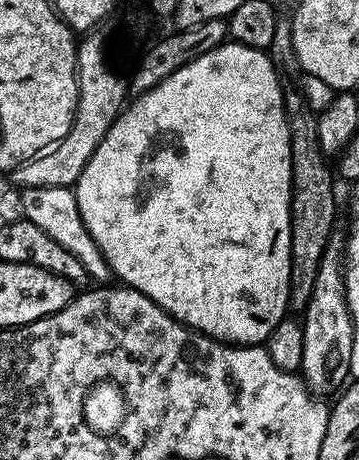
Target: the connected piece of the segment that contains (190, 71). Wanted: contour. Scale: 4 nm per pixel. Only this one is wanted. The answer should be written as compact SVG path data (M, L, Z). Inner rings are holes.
M227 40L223 42L222 45L217 46L212 52L204 52L204 56L200 56L196 60L189 62L186 66L179 68L175 74L168 76L168 80L156 84L151 90L147 90L145 94L137 95L137 97L123 109L122 113L119 114L118 119L112 124L112 128L108 128L108 132L104 136L104 140L100 140L96 152L92 152L92 156L84 168L84 172L80 172L77 183L73 187L73 191L76 196L76 204L80 208L80 216L88 228L92 240L96 240L98 250L106 258L106 263L110 265L113 277L117 279L119 283L129 286L131 290L138 290L144 296L151 298L160 308L164 308L168 311L177 322L183 322L189 329L196 330L199 334L207 334L208 337L214 338L217 342L228 342L236 346L257 346L265 343L267 336L272 332L272 328L276 328L276 324L280 324L280 320L287 317L288 310L286 310L286 305L289 307L292 302L290 297L290 193L292 192L292 148L290 147L290 137L288 136L286 109L284 108L284 100L282 99L282 85L278 82L278 73L274 70L274 62L270 59L270 55L267 51L248 48L239 42Z

